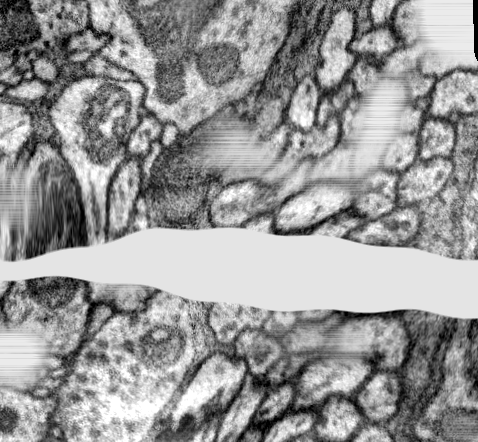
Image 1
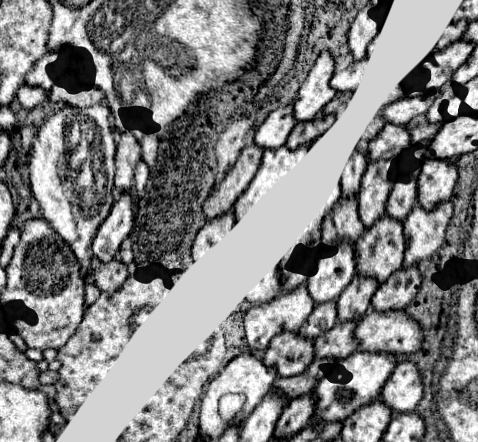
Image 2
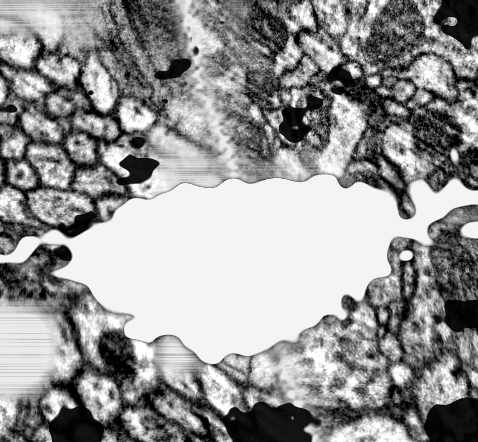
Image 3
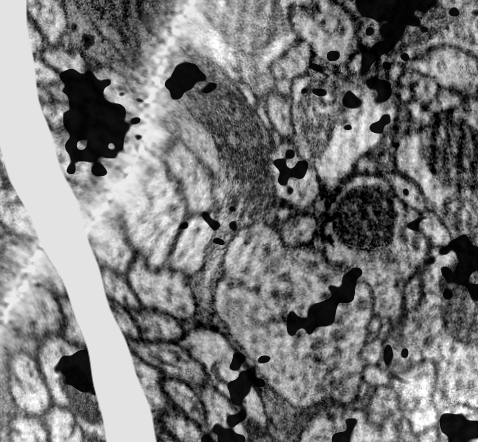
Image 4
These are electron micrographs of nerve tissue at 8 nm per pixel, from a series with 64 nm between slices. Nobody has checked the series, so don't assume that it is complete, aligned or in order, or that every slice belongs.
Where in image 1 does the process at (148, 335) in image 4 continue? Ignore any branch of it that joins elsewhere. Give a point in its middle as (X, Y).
(260, 350)

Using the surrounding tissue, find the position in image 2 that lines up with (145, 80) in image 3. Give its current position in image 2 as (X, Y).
(259, 101)

